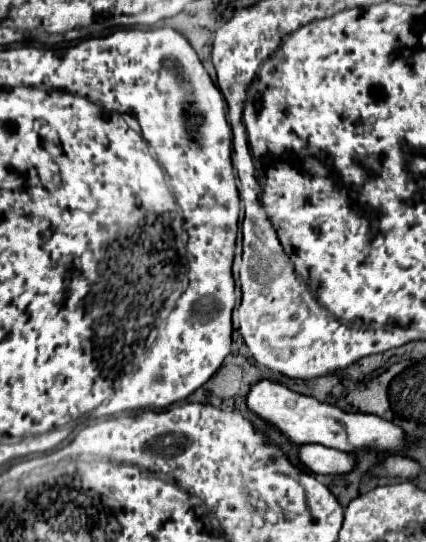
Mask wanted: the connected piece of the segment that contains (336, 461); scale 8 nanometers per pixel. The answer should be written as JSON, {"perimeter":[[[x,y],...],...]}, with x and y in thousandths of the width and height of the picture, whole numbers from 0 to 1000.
{"perimeter":[[[754,819],[707,823],[702,845],[739,875],[819,875],[838,856],[838,845],[829,838],[782,830]]]}

